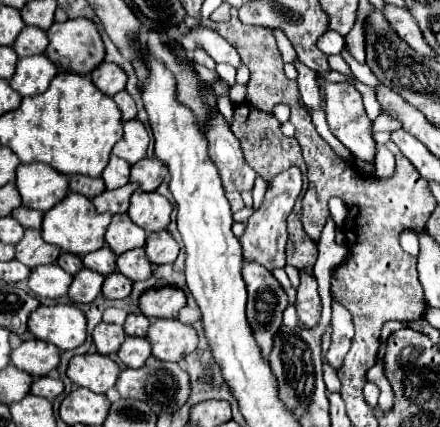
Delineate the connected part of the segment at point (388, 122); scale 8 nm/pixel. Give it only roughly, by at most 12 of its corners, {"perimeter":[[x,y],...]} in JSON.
{"perimeter":[[380,111],[373,122],[374,132],[396,131],[400,121]]}

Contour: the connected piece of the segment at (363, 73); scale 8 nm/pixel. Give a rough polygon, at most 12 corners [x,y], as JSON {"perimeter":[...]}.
{"perimeter":[[346,45],[342,57],[357,80],[373,88],[380,84],[368,65],[358,63]]}

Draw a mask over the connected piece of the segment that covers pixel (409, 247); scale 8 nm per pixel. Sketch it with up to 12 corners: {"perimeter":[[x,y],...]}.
{"perimeter":[[405,229],[400,234],[404,251],[417,257],[420,252],[416,233]]}

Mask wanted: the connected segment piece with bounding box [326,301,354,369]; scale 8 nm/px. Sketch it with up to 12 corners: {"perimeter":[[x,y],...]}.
{"perimeter":[[332,301],[332,347],[326,359],[334,369],[350,349],[350,311]]}

